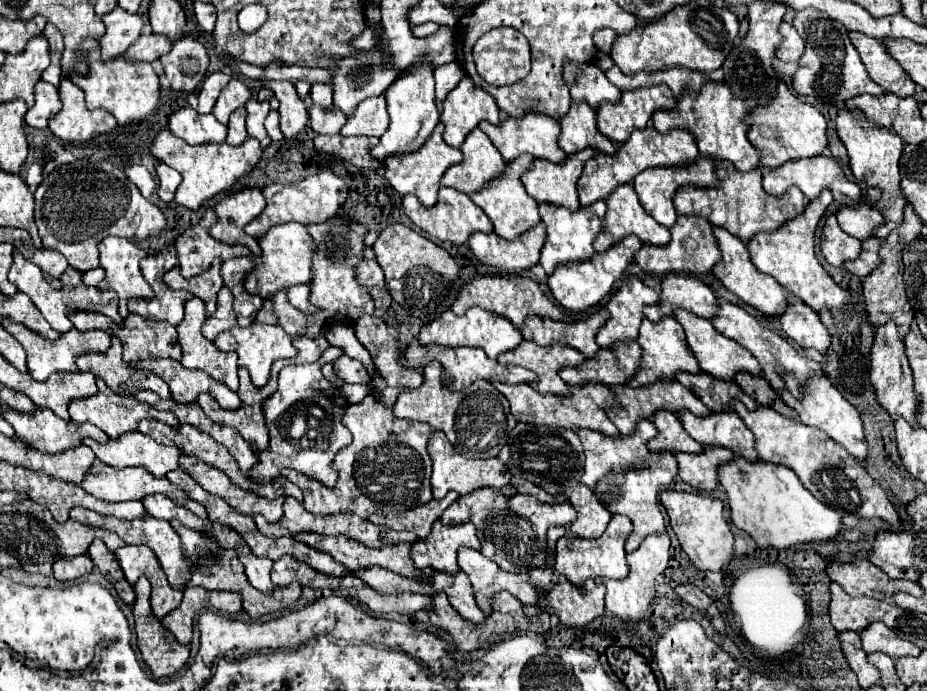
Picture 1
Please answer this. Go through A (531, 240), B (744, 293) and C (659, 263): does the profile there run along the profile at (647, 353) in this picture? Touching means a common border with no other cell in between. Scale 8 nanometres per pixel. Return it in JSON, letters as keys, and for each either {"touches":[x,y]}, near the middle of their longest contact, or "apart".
{"A":"apart","B":"apart","C":"apart"}

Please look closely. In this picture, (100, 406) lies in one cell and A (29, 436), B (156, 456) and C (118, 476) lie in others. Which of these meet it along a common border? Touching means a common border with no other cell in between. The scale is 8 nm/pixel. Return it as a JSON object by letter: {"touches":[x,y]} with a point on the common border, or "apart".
{"A":{"touches":[93,424]},"B":{"touches":[123,434]},"C":"apart"}

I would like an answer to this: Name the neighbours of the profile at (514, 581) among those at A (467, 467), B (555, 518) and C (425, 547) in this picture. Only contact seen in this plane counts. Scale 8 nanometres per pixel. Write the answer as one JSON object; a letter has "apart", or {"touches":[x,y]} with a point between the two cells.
{"A":"apart","B":{"touches":[499,565]},"C":{"touches":[463,546]}}

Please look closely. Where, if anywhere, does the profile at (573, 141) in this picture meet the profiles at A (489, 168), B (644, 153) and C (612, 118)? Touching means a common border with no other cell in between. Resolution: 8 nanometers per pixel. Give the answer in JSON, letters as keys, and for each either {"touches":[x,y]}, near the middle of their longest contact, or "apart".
{"A":"apart","B":{"touches":[608,154]},"C":{"touches":[600,131]}}

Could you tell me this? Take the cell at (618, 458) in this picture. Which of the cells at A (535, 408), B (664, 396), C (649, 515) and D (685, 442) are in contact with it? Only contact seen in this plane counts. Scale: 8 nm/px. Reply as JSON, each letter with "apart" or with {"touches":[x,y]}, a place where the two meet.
{"A":{"touches":[596,431]},"B":{"touches":[635,427]},"C":{"touches":[611,471]},"D":{"touches":[653,437]}}

